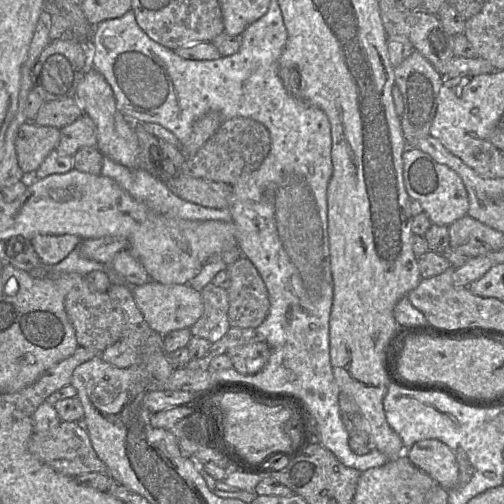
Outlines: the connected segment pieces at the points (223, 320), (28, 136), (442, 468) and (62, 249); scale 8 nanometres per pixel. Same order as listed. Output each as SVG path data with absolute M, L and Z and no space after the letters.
M210 282L201 291L204 312L201 318L189 329L193 336L208 340L211 344L221 339L231 328L228 320L229 300L227 290Z
M27 121L18 130L15 149L19 167L25 174L34 173L45 158L55 151L61 130L51 126L39 126Z
M421 440L404 453L416 467L444 489L449 490L456 485L459 477L458 464L452 450L442 441Z
M35 235L29 241L42 265L52 267L64 260L81 242L76 235Z

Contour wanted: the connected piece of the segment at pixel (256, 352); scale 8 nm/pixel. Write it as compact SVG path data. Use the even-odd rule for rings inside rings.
M266 342L250 343L237 346L227 351L233 367L243 375L256 374L267 364L270 348Z

